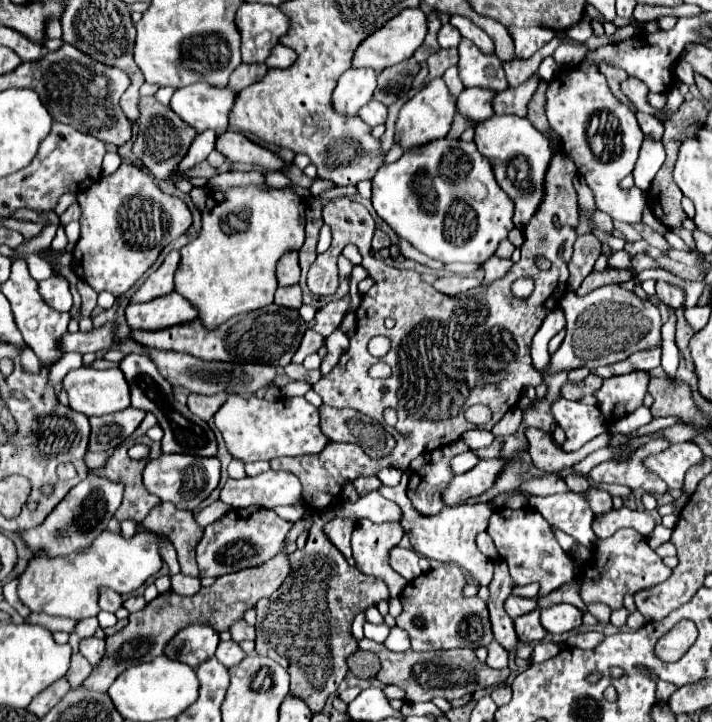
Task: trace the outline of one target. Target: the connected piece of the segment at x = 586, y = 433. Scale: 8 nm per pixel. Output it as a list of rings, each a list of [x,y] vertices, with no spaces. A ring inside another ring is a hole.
[[[559,399],[553,405],[555,421],[563,427],[567,439],[562,444],[562,450],[571,452],[579,450],[593,437],[605,433],[605,417],[599,407],[591,407],[585,403],[573,403],[567,399]]]

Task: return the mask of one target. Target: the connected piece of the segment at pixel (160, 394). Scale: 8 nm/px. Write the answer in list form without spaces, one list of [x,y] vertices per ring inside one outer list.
[[[127,355],[119,363],[119,367],[123,369],[125,379],[131,383],[131,405],[153,413],[157,417],[159,427],[165,431],[161,439],[163,453],[187,453],[189,449],[187,455],[195,455],[195,457],[215,457],[217,455],[217,439],[211,427],[203,419],[199,419],[195,413],[191,413],[187,405],[181,405],[175,399],[171,383],[157,371],[151,359],[143,355]]]

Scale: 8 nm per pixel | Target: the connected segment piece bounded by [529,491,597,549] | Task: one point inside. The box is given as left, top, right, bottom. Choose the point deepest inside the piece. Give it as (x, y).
(570, 512)

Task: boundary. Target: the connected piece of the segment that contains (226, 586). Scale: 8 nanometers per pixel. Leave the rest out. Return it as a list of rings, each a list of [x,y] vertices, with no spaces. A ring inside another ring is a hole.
[[[277,555],[275,559],[271,559],[259,567],[223,575],[211,587],[203,587],[193,597],[183,597],[173,591],[161,593],[151,603],[147,603],[147,607],[145,607],[147,611],[131,613],[129,625],[125,629],[107,637],[107,653],[103,657],[103,663],[99,663],[99,667],[95,667],[91,671],[91,675],[85,679],[83,687],[91,687],[93,691],[107,691],[111,687],[111,683],[119,677],[119,673],[123,673],[127,667],[143,663],[143,661],[151,661],[153,657],[163,655],[163,649],[171,641],[171,637],[175,637],[175,633],[187,625],[203,623],[203,625],[213,627],[215,631],[227,631],[231,627],[231,623],[235,623],[235,619],[241,619],[243,613],[251,605],[255,605],[259,599],[275,593],[287,575],[289,575],[287,555]]]

